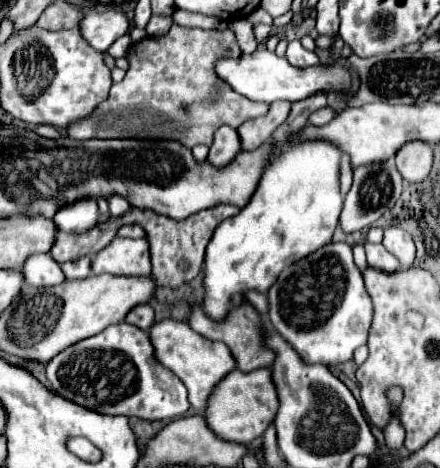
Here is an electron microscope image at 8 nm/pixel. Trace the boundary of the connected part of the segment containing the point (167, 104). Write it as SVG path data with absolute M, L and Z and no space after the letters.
M172 25L170 31L168 31L166 35L162 35L162 37L146 37L146 39L134 43L134 45L128 49L126 59L128 59L128 65L130 65L130 67L128 67L126 75L124 75L124 79L122 79L120 83L114 83L114 85L112 85L108 99L102 101L102 103L92 111L92 115L86 117L86 121L76 121L76 123L72 123L70 129L66 129L66 135L68 135L70 139L154 139L154 141L156 141L156 139L170 139L170 141L178 141L178 143L184 145L186 149L192 149L194 145L200 145L200 143L202 143L202 145L210 145L210 141L212 141L212 137L214 137L214 131L216 131L218 127L230 125L230 127L236 129L236 127L240 127L240 125L242 125L244 121L248 121L248 119L266 115L268 109L270 109L270 105L266 105L266 103L254 103L254 101L250 101L250 99L238 95L228 83L224 83L224 81L216 75L216 71L214 71L216 61L220 61L220 59L225 57L238 58L241 53L242 51L229 25L226 29L198 29L198 27Z

